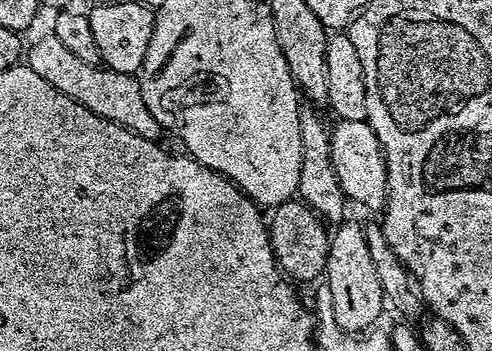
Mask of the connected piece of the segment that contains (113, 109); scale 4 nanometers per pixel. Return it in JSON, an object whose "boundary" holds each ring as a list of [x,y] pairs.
{"boundary":[[[45,33],[45,36],[37,40],[30,49],[28,46],[25,63],[29,70],[42,77],[48,84],[66,93],[72,100],[109,123],[131,128],[147,140],[158,140],[161,137],[163,129],[147,109],[146,102],[143,101],[140,80],[136,76],[115,73],[114,70],[99,65],[88,65],[75,53],[69,52],[68,48],[51,33]]]}

